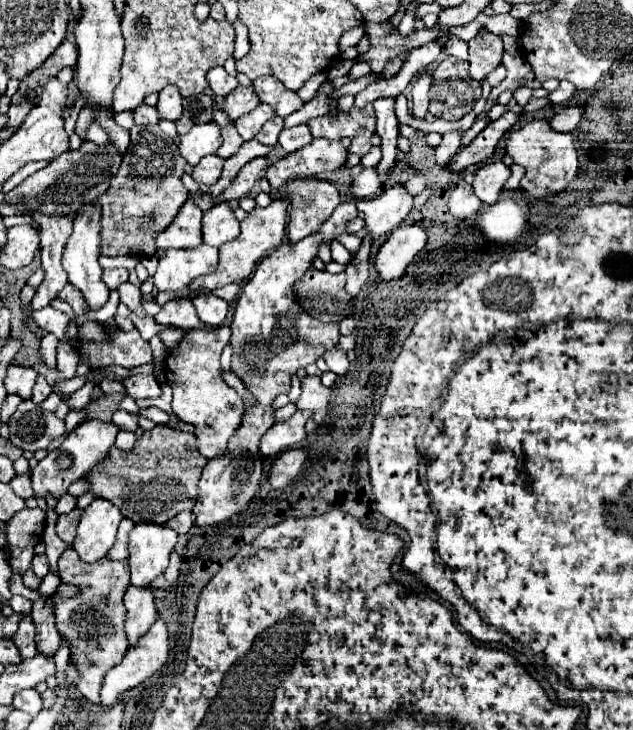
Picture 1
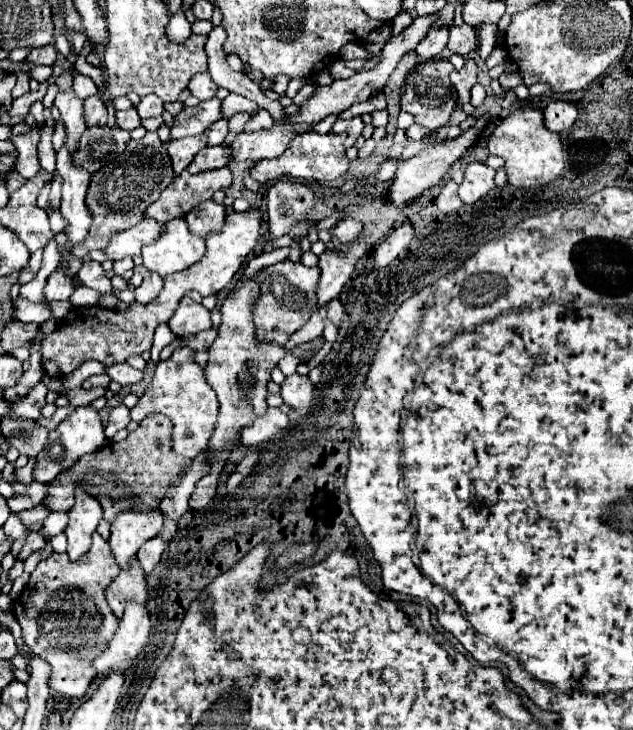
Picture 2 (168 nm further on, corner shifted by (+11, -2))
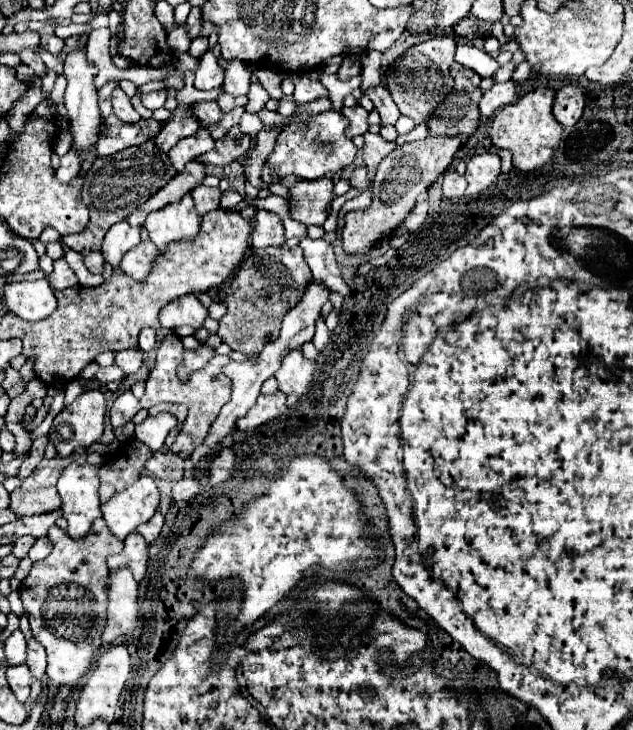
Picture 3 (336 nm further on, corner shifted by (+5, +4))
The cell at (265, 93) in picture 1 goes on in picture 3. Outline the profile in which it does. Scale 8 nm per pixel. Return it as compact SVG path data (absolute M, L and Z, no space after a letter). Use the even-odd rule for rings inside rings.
M221 94L221 96L217 98L217 104L219 104L219 108L221 108L223 112L231 112L235 106L245 106L245 104L247 104L247 96L235 98L235 96L231 96L231 94Z

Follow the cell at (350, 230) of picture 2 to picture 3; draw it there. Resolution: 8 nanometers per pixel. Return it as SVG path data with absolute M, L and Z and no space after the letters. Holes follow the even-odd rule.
M429 136L419 142L403 144L395 148L377 168L373 182L373 204L365 210L353 210L345 214L345 226L341 230L341 242L347 254L365 252L377 240L395 232L395 228L407 218L415 206L415 198L425 192L453 162L457 150L461 148L459 136Z

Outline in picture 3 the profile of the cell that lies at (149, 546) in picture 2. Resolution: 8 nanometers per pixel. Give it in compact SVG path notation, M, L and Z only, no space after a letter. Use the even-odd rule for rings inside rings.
M155 514L155 518L151 522L147 522L147 524L143 524L139 528L139 534L145 538L147 544L151 544L161 534L161 528L163 528L163 516L161 514Z

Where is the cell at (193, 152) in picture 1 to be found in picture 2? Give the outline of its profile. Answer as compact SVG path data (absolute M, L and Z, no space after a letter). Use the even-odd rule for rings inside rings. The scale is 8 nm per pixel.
M205 134L203 136L185 136L179 140L171 140L171 144L167 144L167 154L171 158L171 166L175 174L181 174L191 160L195 158L195 154L199 150L203 150L207 146Z

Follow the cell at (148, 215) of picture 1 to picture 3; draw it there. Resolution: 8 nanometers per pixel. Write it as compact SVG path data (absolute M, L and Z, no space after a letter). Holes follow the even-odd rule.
M149 138L145 144L131 146L123 152L117 152L117 154L111 154L105 158L95 158L91 168L83 176L83 188L81 188L81 198L85 198L85 204L91 212L87 230L83 230L79 234L63 236L61 242L67 244L75 252L83 252L87 248L99 246L103 242L103 236L109 230L109 226L127 218L133 212L135 202L145 202L147 198L151 198L175 174L177 174L177 170L171 166L167 152L157 148L153 138Z

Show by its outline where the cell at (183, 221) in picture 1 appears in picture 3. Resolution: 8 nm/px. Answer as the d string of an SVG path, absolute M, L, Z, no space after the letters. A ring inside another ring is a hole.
M127 220L117 222L115 226L109 228L109 232L105 234L101 252L113 269L119 266L125 252L129 252L133 246L137 246L141 242L141 228L143 226L127 224Z

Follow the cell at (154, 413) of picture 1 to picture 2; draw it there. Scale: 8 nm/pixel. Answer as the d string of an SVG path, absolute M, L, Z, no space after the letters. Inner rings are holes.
M179 348L171 354L169 360L159 362L155 376L143 396L139 398L137 405L130 410L130 416L133 421L141 422L147 414L161 412L167 414L173 420L173 452L185 456L185 458L195 458L207 448L207 442L215 430L217 414L219 414L219 402L217 394L213 388L207 384L203 376L203 368L191 360L193 350L189 348Z

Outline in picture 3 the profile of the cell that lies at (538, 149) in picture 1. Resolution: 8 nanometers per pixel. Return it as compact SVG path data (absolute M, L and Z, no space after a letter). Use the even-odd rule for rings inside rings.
M551 88L527 92L515 104L509 104L509 106L503 106L501 110L497 110L497 114L493 118L491 132L489 132L491 142L499 150L501 148L509 150L513 154L513 166L523 172L531 172L531 170L539 170L539 168L547 166L553 158L555 144L559 144L559 140L561 140L563 126L559 126L559 122L555 120L553 112L551 112L553 96L555 96L555 92Z

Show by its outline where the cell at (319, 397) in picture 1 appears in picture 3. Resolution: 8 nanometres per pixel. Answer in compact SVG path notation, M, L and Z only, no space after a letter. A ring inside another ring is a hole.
M291 350L283 360L281 368L277 370L275 378L279 382L281 392L303 396L311 386L313 374L315 374L315 362L305 360L301 350Z

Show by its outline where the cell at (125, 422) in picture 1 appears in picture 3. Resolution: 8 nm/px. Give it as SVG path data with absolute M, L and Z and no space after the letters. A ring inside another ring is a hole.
M129 390L123 392L123 394L119 394L119 396L111 402L111 408L109 408L109 418L111 418L113 428L125 426L139 410L141 410L139 400L137 400Z

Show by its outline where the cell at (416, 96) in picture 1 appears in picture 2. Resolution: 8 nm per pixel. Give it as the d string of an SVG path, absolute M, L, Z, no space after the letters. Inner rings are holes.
M433 24L433 28L429 28L429 34L425 36L425 40L421 40L421 44L417 46L417 54L419 54L419 62L427 62L431 58L435 58L437 54L441 54L447 46L449 40L449 28L445 28L445 24Z

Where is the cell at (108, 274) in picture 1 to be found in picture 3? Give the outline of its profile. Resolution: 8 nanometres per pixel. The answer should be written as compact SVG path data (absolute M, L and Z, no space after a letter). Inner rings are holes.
M89 252L87 258L85 258L85 266L91 274L101 274L103 272L103 266L105 266L105 258L101 252Z

